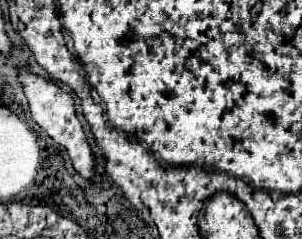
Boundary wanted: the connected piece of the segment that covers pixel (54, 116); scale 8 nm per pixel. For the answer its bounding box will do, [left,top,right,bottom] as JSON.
[17,68,95,180]

